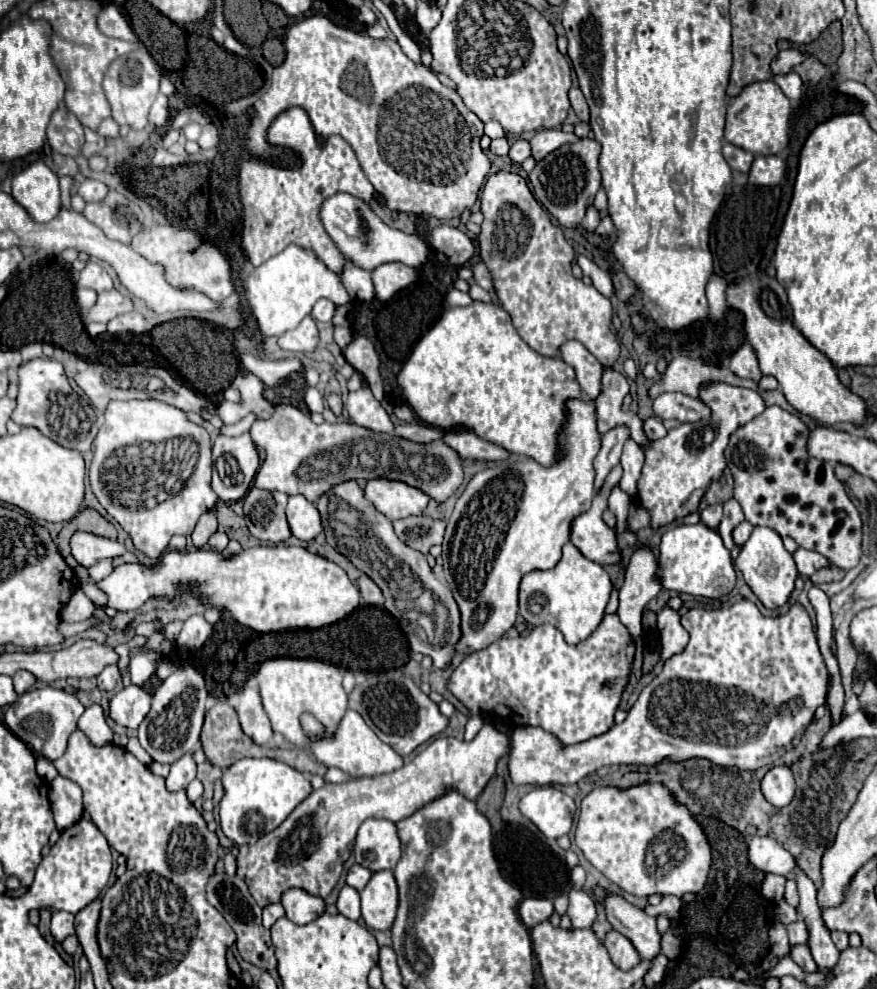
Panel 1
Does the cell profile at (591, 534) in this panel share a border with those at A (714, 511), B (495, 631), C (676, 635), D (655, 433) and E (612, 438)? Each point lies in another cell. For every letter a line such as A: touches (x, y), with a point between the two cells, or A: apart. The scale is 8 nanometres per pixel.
A: apart
B: touches (577, 515)
C: apart
D: apart
E: touches (606, 478)

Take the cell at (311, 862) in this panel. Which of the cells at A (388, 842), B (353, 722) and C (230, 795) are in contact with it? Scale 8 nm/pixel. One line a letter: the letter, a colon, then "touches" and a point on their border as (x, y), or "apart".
A: touches (363, 821)
B: touches (381, 774)
C: touches (280, 824)

